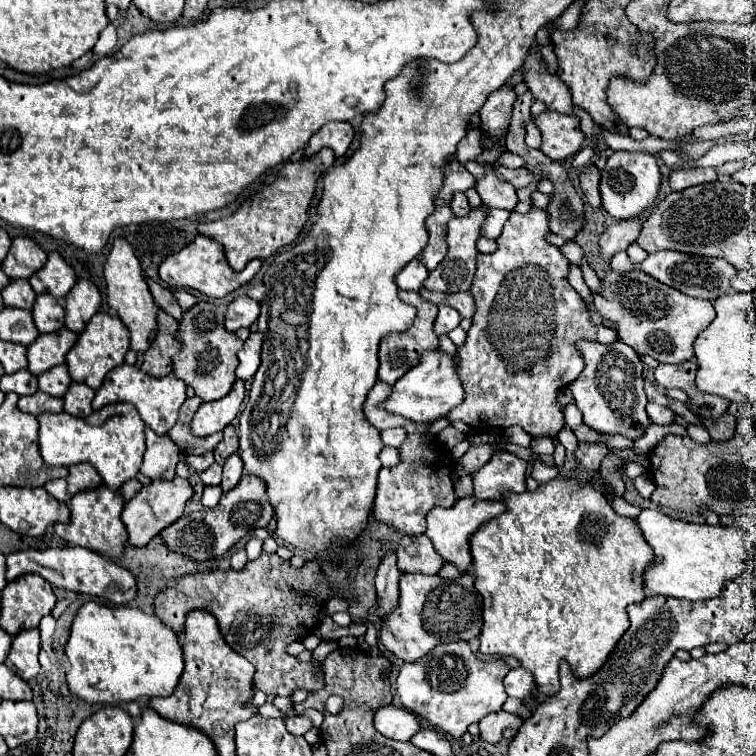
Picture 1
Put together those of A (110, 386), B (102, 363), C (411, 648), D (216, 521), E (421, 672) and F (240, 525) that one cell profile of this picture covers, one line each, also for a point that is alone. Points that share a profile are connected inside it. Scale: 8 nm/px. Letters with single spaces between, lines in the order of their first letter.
A
B
C
D F
E

